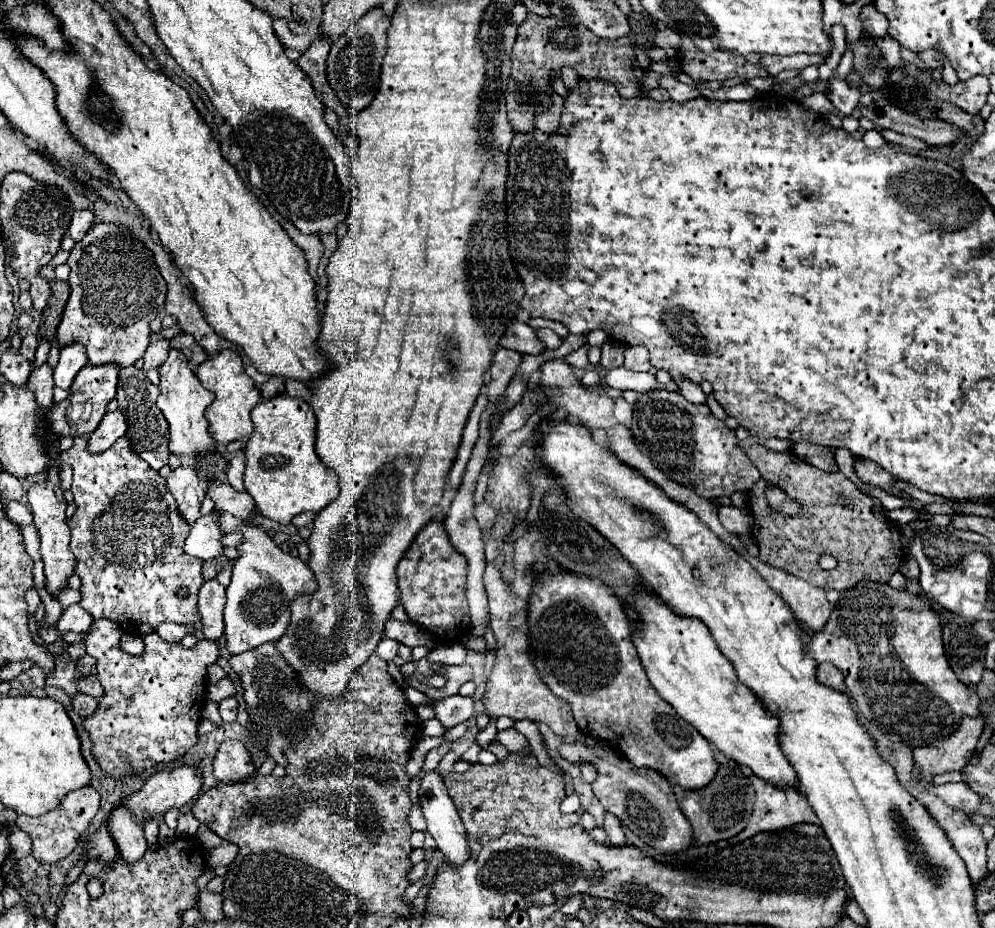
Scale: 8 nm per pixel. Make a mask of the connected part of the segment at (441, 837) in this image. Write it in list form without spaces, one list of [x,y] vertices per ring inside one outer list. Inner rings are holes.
[[[430,772],[424,776],[424,780],[420,782],[420,790],[418,790],[418,798],[420,798],[420,804],[422,804],[422,812],[424,812],[424,818],[428,820],[428,832],[432,834],[432,838],[436,840],[436,846],[438,850],[444,854],[448,866],[452,868],[458,868],[462,866],[468,856],[470,856],[470,848],[468,848],[468,832],[460,820],[460,814],[452,802],[452,798],[448,796],[446,792],[446,786],[442,782],[442,778],[436,774],[436,772]]]

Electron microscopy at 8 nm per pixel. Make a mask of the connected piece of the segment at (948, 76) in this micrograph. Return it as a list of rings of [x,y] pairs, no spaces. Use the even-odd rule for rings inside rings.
[[[936,48],[935,51],[940,53],[943,56],[943,58],[946,59],[943,60],[943,70],[942,70],[943,80],[949,85],[956,84],[959,81],[959,79],[957,77],[955,70],[952,68],[950,62],[948,62],[946,54],[944,54],[944,52],[940,50],[940,48]]]

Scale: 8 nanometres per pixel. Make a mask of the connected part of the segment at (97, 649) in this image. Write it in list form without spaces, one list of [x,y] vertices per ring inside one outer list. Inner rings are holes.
[[[106,618],[95,620],[90,634],[86,638],[88,654],[98,660],[98,680],[104,686],[106,694],[100,698],[96,716],[84,720],[84,726],[92,738],[94,758],[102,770],[122,780],[128,772],[142,772],[154,768],[156,764],[170,764],[176,758],[184,756],[198,742],[198,722],[200,712],[206,702],[206,668],[216,664],[220,658],[220,648],[214,640],[198,640],[194,648],[184,648],[180,642],[166,642],[156,632],[144,636],[146,652],[142,656],[130,656],[120,650],[123,628]]]

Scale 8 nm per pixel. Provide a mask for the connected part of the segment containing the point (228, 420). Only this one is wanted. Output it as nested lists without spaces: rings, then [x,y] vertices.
[[[222,350],[214,356],[210,356],[204,364],[198,366],[196,376],[200,378],[202,386],[214,392],[214,402],[206,410],[206,420],[210,422],[210,432],[212,438],[220,444],[226,446],[234,440],[248,438],[254,432],[254,422],[250,418],[252,408],[260,402],[260,392],[254,386],[254,380],[244,372],[242,358],[234,350]]]

